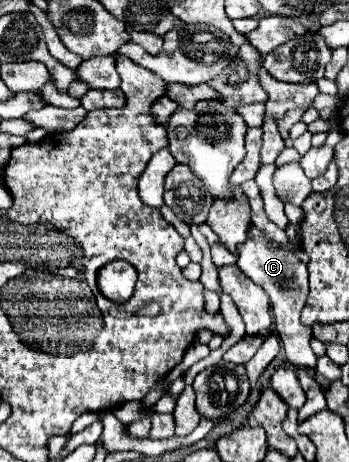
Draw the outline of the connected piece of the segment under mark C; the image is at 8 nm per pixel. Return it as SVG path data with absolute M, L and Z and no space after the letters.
M250 226L248 240L238 246L238 262L236 264L254 284L264 288L264 292L270 296L270 306L272 306L272 314L274 314L274 322L276 322L276 334L282 342L286 358L298 368L314 368L316 354L310 348L312 330L308 326L304 326L300 320L302 306L308 298L308 274L304 274L302 262L296 260L296 256L288 248L268 244L264 232L258 230L256 226Z

